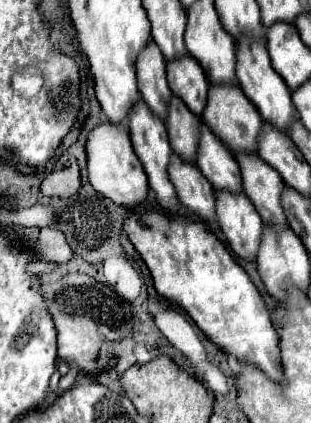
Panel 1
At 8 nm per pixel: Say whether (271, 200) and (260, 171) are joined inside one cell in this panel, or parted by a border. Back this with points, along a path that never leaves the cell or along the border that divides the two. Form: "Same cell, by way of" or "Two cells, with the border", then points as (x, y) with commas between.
Same cell, by way of (271, 192)

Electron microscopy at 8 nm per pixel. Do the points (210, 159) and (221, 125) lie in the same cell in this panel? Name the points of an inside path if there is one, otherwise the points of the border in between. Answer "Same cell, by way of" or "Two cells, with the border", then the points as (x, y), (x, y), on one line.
Two cells, with the border (200, 121), (205, 122), (207, 128), (226, 145), (230, 153), (236, 155)

